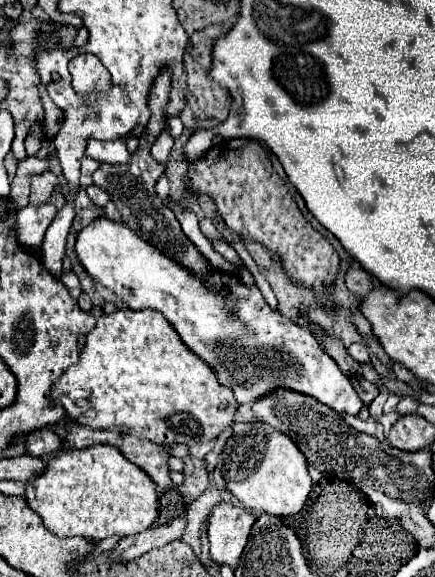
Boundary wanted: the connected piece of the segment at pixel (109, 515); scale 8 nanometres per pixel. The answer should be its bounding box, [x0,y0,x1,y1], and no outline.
[25,444,159,542]

